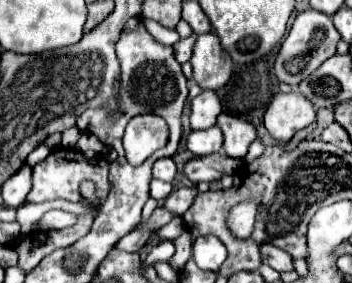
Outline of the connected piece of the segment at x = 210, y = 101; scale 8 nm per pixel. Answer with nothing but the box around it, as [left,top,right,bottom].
[190,90,222,130]

